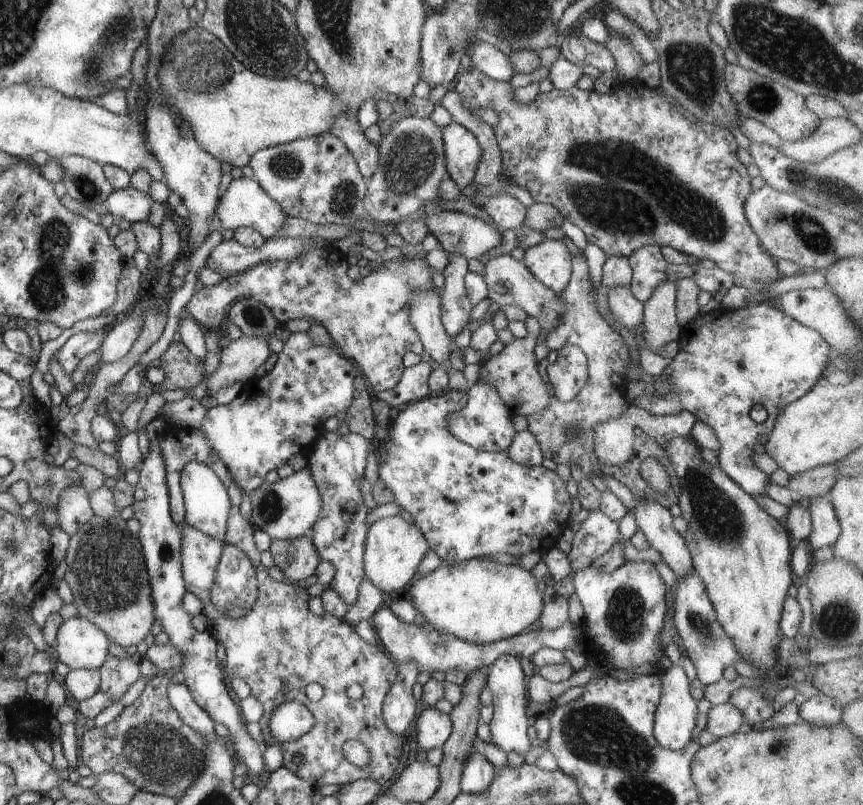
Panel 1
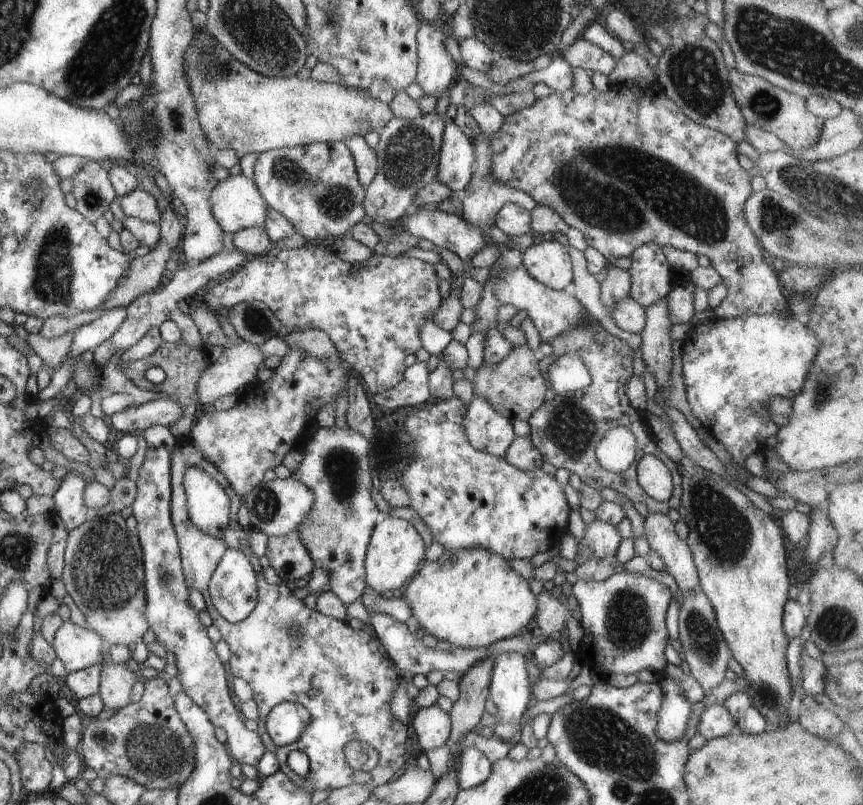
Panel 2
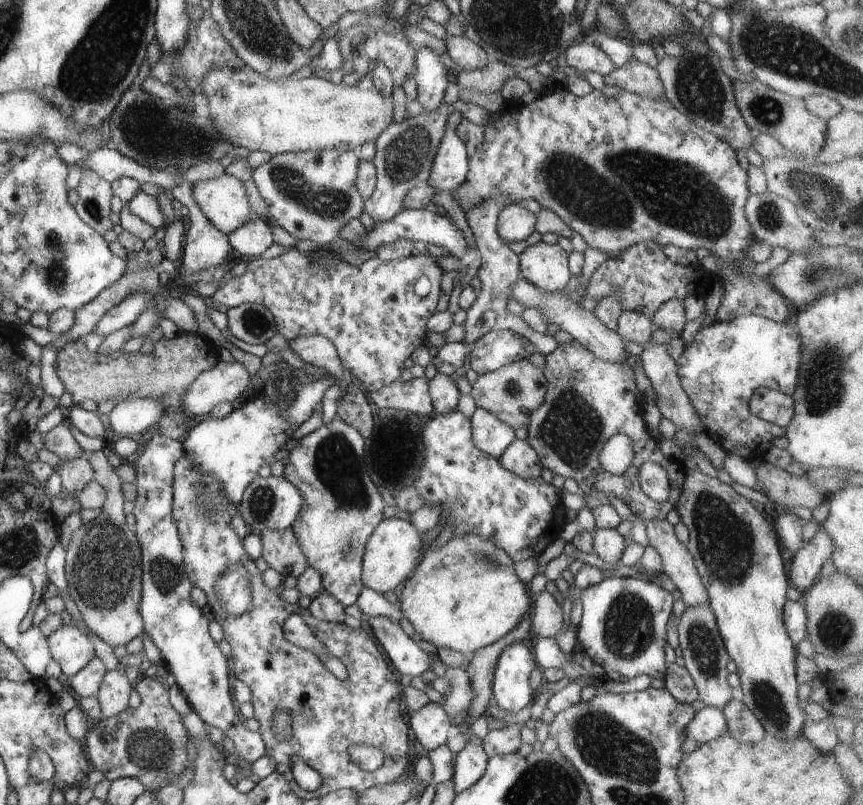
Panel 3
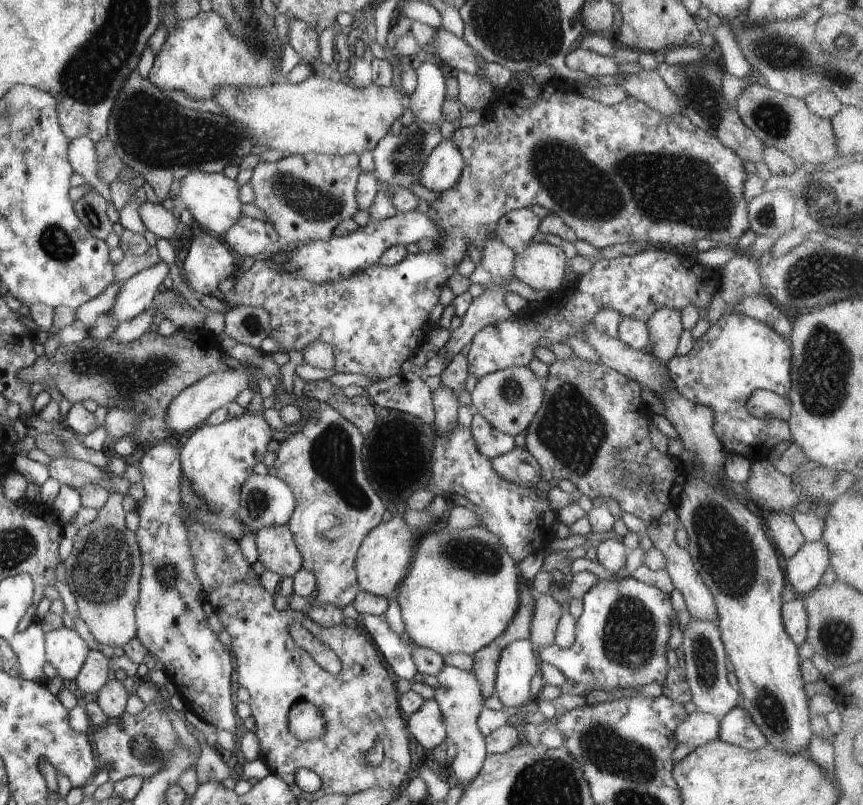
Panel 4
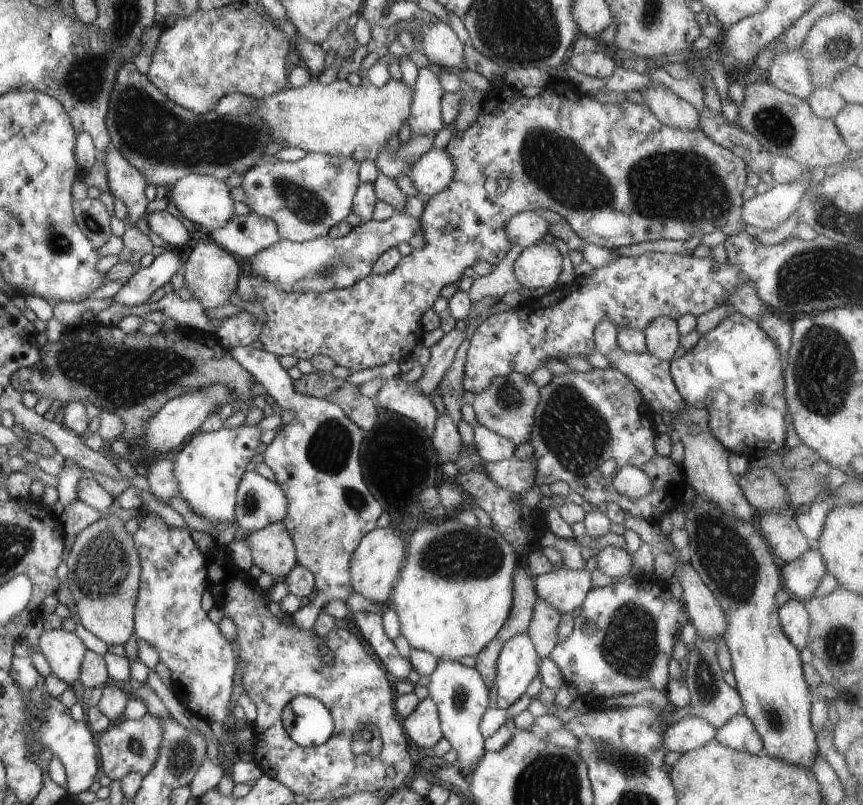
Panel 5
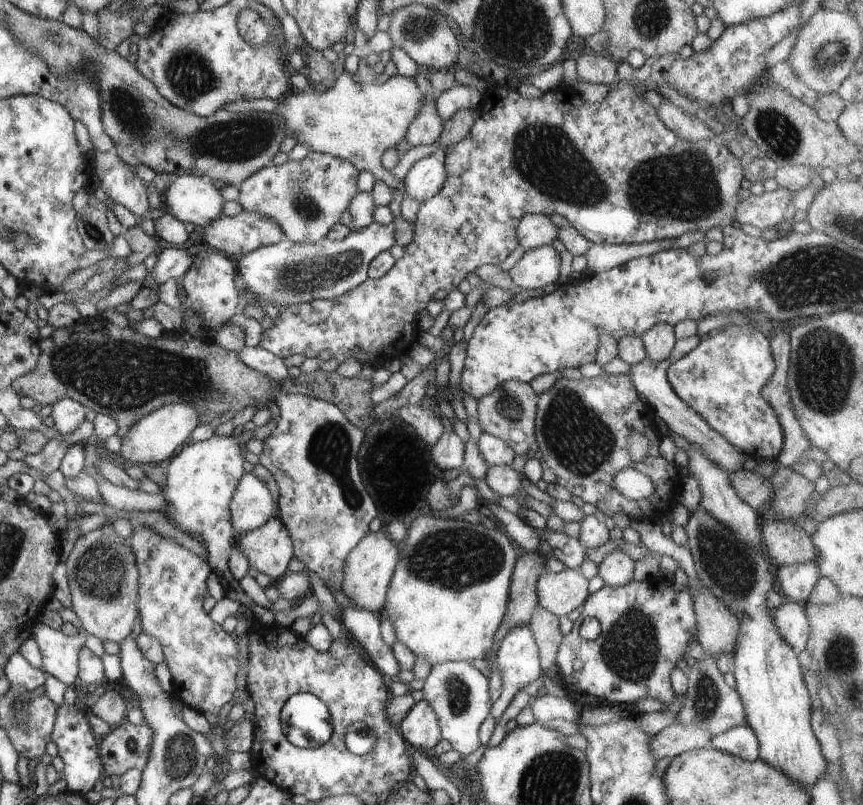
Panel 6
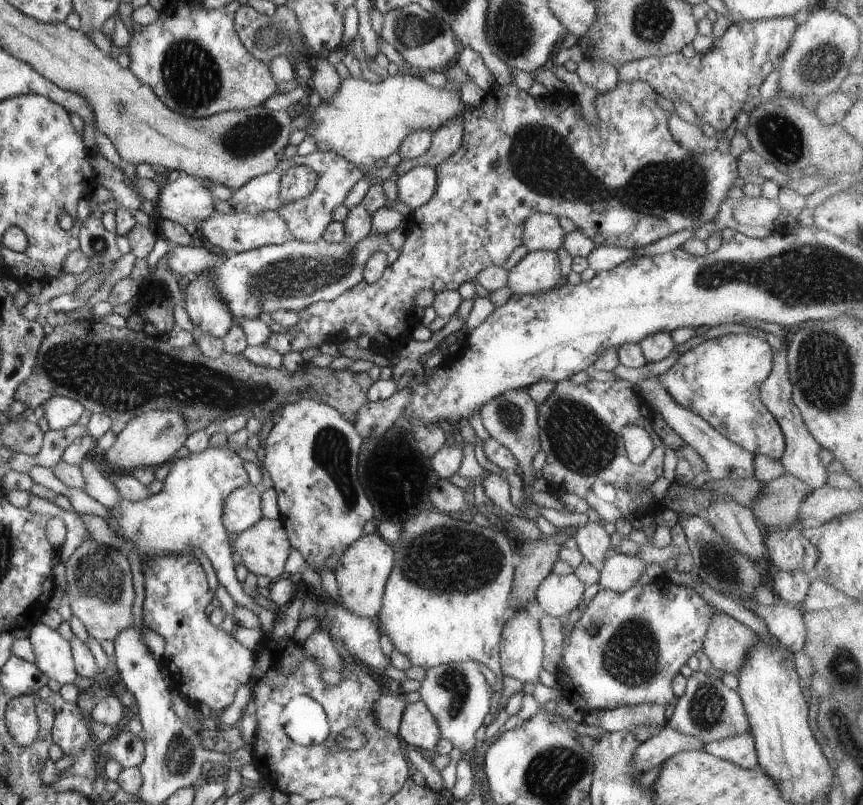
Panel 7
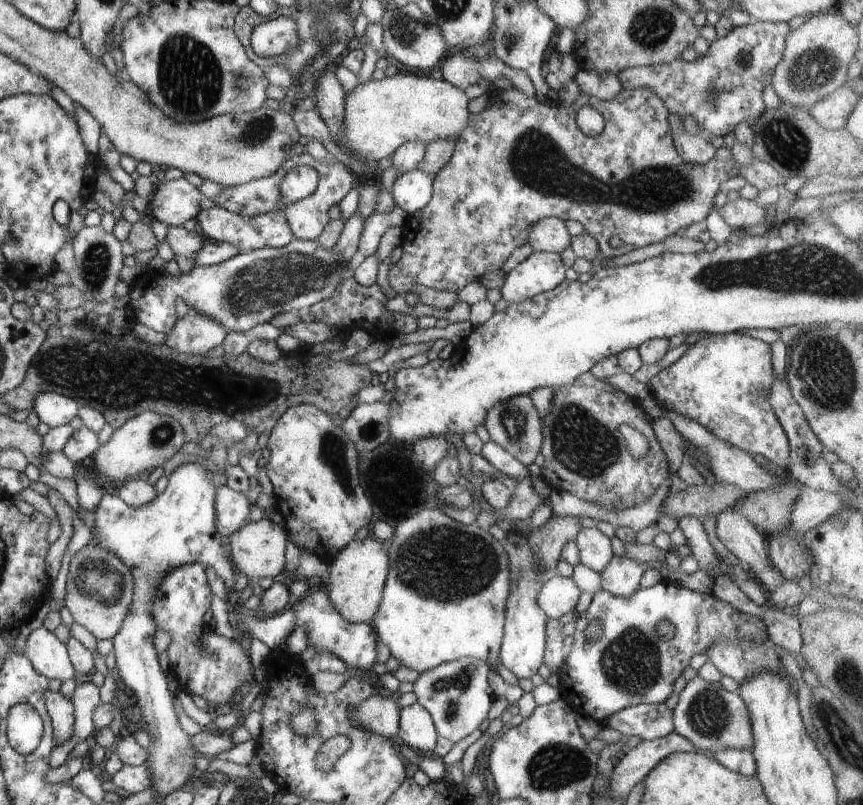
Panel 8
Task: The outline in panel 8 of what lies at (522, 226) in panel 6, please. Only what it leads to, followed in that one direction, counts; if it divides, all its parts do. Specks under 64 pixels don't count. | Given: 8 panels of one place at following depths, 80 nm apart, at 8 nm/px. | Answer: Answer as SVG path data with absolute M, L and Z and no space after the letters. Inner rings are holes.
M548 217L531 226L528 244L535 251L560 254L570 246L572 237L565 221L558 217Z

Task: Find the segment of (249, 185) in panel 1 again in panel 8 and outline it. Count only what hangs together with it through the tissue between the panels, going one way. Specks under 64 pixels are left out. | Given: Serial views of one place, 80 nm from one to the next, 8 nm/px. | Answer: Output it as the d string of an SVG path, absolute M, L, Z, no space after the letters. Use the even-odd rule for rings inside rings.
M184 177L165 181L156 187L156 192L153 192L148 200L146 216L168 226L177 227L187 220L196 218L202 210L199 204L203 197L200 189Z

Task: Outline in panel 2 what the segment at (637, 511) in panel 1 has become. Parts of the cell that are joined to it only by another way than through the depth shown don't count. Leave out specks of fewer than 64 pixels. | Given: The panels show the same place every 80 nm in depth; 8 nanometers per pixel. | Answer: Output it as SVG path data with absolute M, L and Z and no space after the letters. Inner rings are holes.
M663 514L645 516L645 536L650 548L664 561L665 571L674 578L680 592L700 590L697 568L686 540L681 539L675 523Z

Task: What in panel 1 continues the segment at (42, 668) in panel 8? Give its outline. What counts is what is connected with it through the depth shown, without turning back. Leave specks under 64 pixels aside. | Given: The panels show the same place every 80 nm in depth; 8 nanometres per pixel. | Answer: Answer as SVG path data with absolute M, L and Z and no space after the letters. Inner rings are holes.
M71 617L57 630L56 661L71 669L99 669L109 656L108 637L86 619Z

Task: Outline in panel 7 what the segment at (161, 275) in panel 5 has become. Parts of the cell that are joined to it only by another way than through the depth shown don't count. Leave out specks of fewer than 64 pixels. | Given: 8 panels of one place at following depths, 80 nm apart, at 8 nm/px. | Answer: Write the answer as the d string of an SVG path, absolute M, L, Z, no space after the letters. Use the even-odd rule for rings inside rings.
M203 242L188 247L182 245L170 246L168 253L168 258L170 258L168 264L171 270L179 273L180 276L186 276L190 272L200 272L200 270L210 268L214 264L221 265L224 260L233 254L218 251Z

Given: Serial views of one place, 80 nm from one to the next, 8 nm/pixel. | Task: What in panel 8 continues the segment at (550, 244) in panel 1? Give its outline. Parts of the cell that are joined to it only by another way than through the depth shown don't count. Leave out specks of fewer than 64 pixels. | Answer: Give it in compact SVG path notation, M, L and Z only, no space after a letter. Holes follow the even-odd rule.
M534 251L505 275L499 290L506 302L517 303L556 288L565 279L566 270L558 253Z

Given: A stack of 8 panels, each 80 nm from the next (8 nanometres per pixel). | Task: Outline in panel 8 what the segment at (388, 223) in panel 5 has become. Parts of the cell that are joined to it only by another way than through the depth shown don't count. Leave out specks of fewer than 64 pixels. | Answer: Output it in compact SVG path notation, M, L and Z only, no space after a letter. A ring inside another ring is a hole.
M294 239L282 248L268 248L240 252L235 257L225 260L217 265L192 267L188 274L180 273L154 273L146 270L141 273L133 283L130 283L128 298L130 298L126 310L130 314L131 321L140 323L156 332L166 334L178 320L176 315L176 300L183 300L189 308L197 313L211 318L221 324L226 331L237 333L253 333L258 325L269 323L277 314L298 310L305 314L313 304L327 299L335 293L337 284L344 279L352 278L357 261L348 265L340 265L335 252L332 249L322 248L317 241L306 239Z

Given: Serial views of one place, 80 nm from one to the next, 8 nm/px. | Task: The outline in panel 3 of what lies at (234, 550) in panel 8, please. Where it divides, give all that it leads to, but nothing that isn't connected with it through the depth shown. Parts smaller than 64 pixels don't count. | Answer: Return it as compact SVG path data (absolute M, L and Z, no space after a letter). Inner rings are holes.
M291 527L280 530L264 529L260 533L263 549L262 558L270 568L284 576L300 576L308 568L303 550L298 546Z

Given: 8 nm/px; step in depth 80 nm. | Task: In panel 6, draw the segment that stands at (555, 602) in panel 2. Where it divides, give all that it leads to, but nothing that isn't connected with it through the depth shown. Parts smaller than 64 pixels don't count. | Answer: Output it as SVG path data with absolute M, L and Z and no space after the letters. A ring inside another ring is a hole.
M537 605L536 609L528 626L536 638L541 668L544 670L550 666L555 666L556 654L559 653L563 635L559 630L558 617L542 606Z

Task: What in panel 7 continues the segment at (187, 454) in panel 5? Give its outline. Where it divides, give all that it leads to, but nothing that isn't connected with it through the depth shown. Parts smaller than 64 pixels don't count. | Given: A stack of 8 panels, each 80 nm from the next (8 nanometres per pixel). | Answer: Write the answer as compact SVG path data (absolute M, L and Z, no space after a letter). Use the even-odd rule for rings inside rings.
M226 445L216 449L208 446L200 454L192 453L191 456L172 463L170 474L164 479L159 494L142 501L118 502L118 506L110 510L108 525L116 536L135 545L136 554L142 560L150 560L152 556L160 554L191 554L192 548L203 552L210 560L219 584L224 586L235 604L252 610L264 628L264 635L270 635L278 613L260 607L252 596L247 596L244 592L243 583L236 576L237 557L222 520L224 499L228 493L248 486L249 482L244 461L237 453Z

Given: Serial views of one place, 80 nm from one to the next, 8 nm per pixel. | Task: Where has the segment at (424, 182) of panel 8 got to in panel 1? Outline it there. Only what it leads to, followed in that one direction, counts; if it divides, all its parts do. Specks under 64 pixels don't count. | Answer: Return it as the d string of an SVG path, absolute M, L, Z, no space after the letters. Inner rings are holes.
M450 123L443 128L445 169L461 188L466 188L475 177L482 156L476 137L461 124Z

